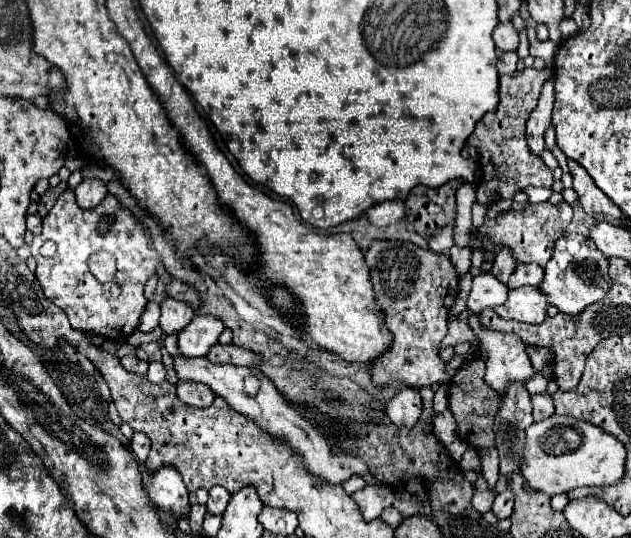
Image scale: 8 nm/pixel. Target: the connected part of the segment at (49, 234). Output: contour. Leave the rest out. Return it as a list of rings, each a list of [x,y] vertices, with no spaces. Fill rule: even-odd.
[[[70,189],[58,197],[56,205],[42,221],[42,231],[38,237],[34,237],[32,243],[32,255],[38,261],[36,279],[40,281],[46,299],[68,315],[72,329],[96,333],[112,341],[126,339],[136,329],[138,319],[148,303],[144,297],[144,285],[160,263],[148,231],[128,209],[118,203],[118,199],[114,199],[114,195],[108,193],[98,207],[80,209]],[[104,215],[116,215],[116,219],[110,233],[100,235],[98,223]],[[48,239],[58,245],[58,253],[52,259],[42,259],[38,251]],[[96,251],[112,251],[118,259],[118,269],[110,283],[98,283],[88,269],[88,259]]]

